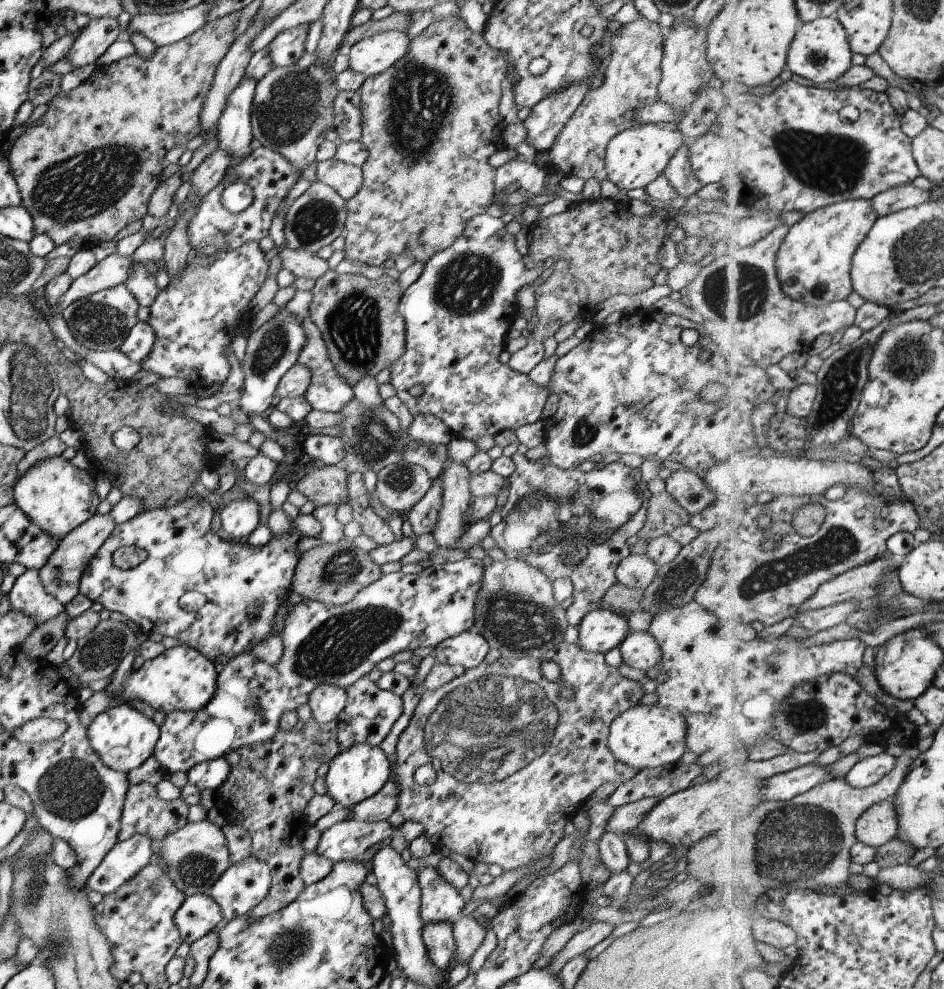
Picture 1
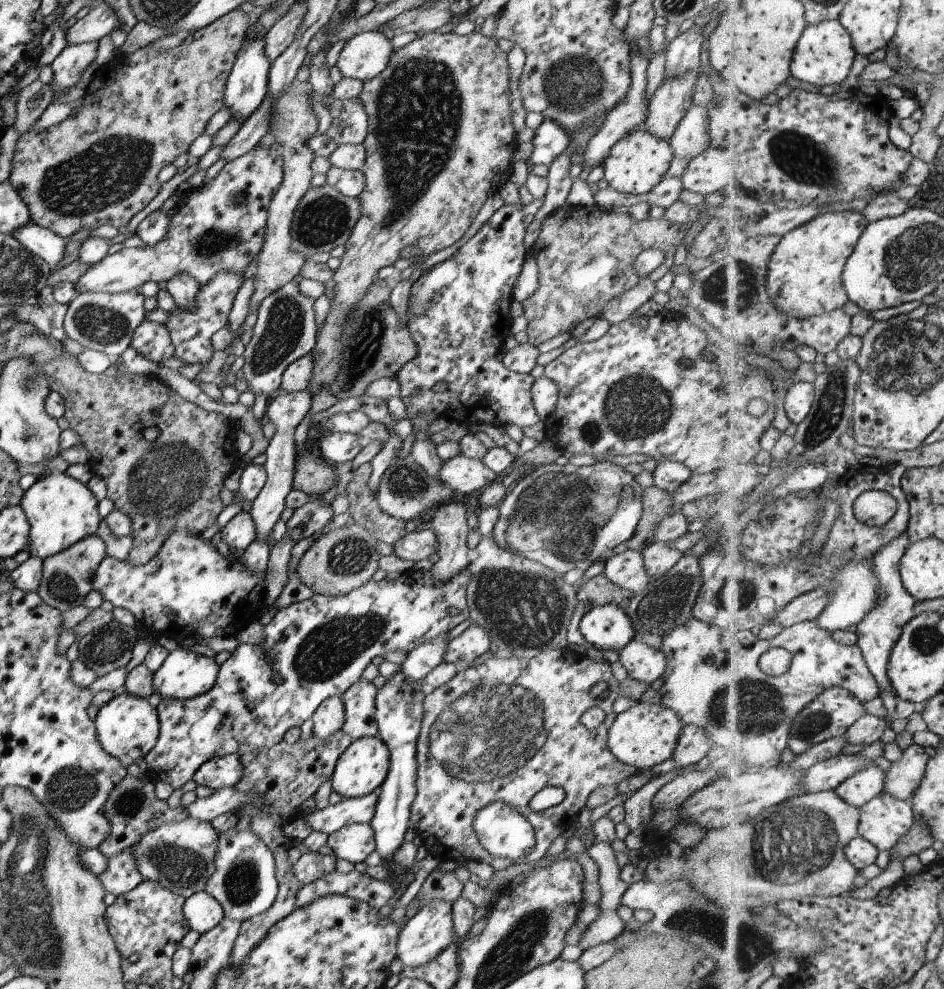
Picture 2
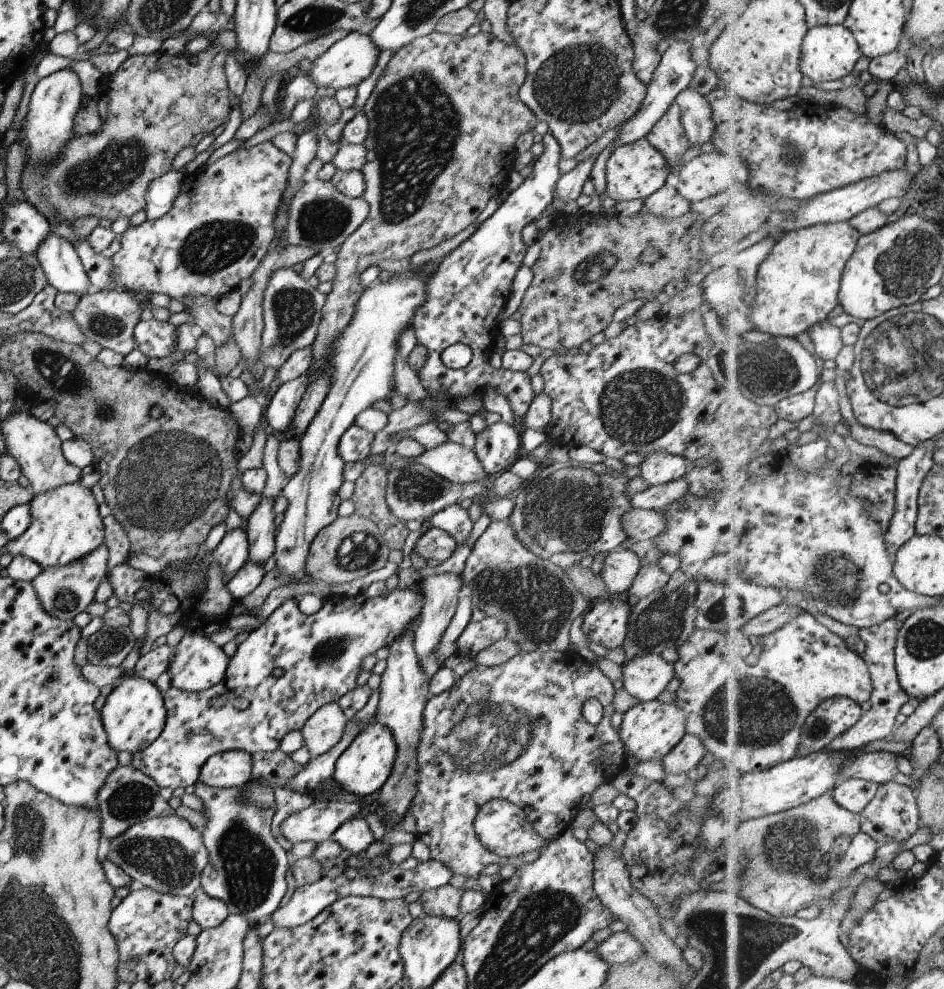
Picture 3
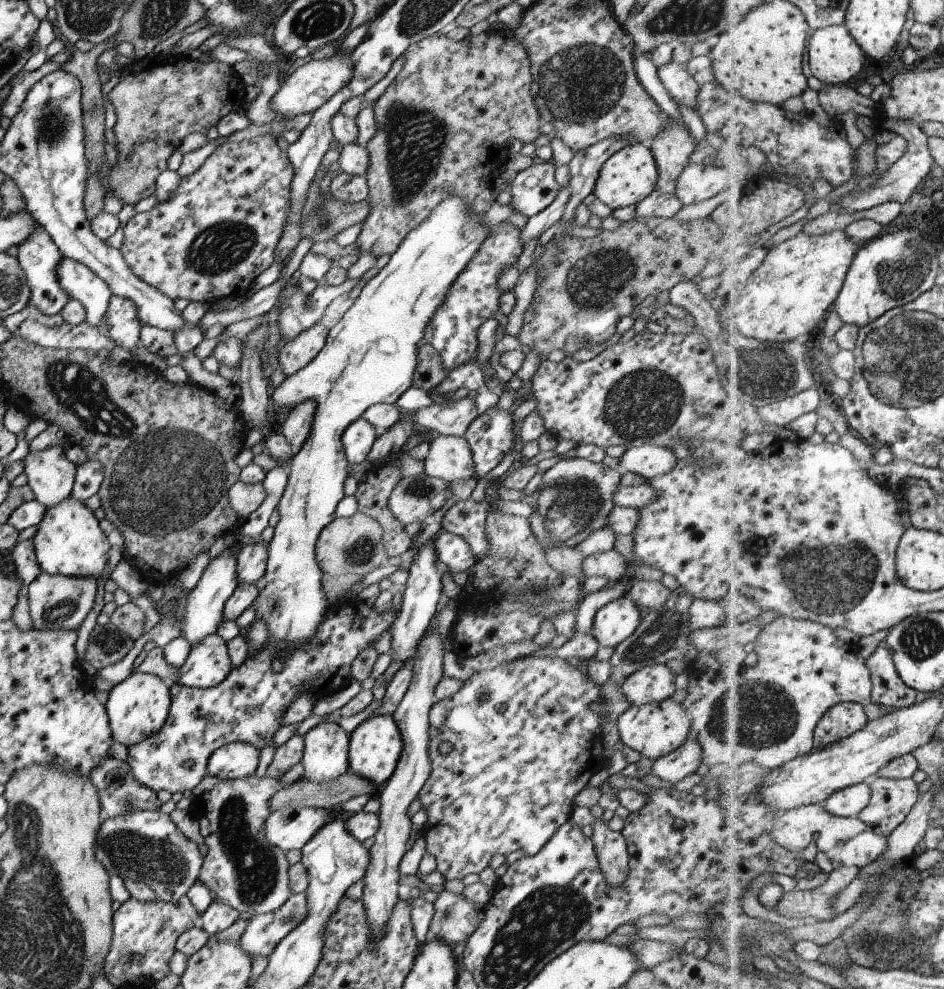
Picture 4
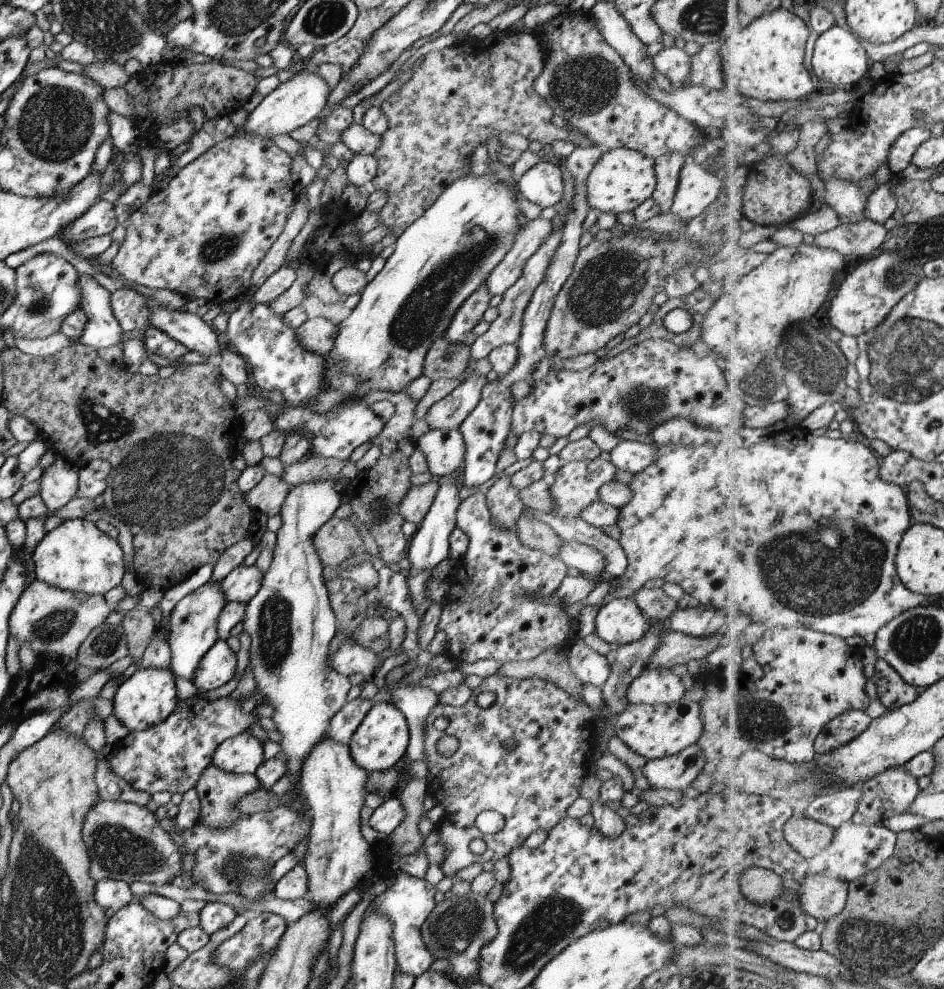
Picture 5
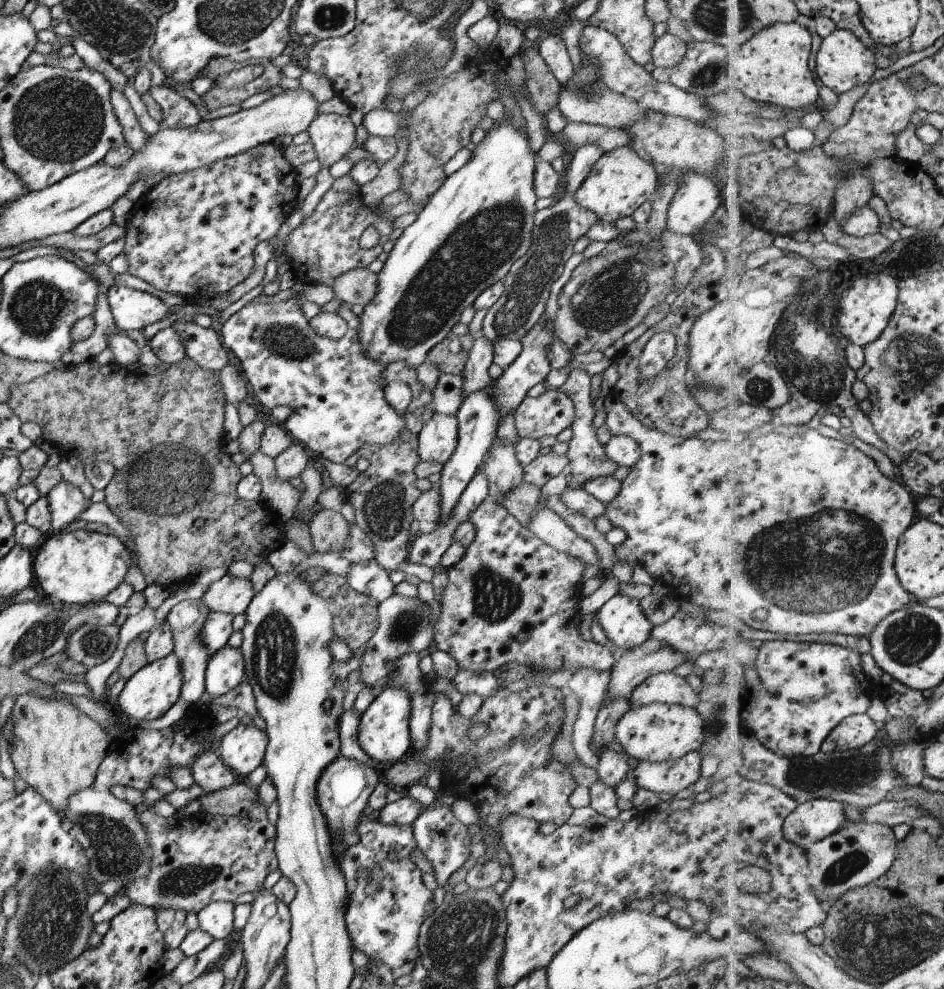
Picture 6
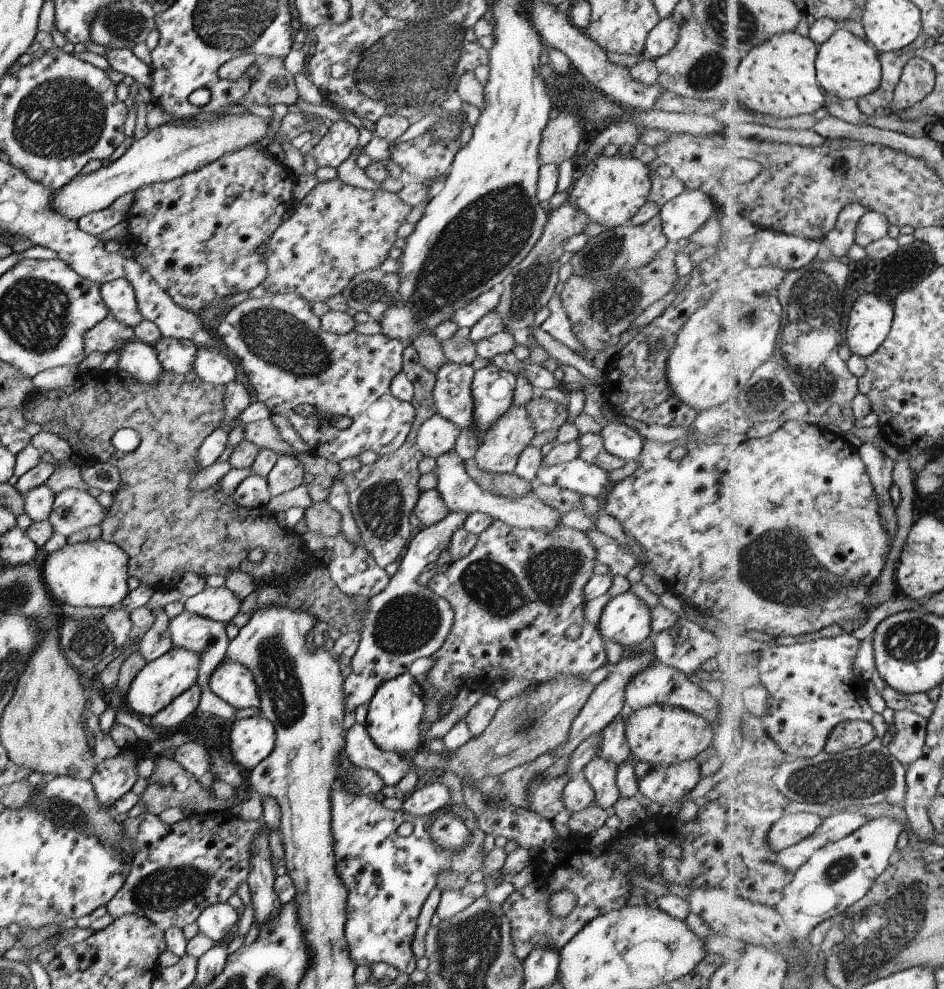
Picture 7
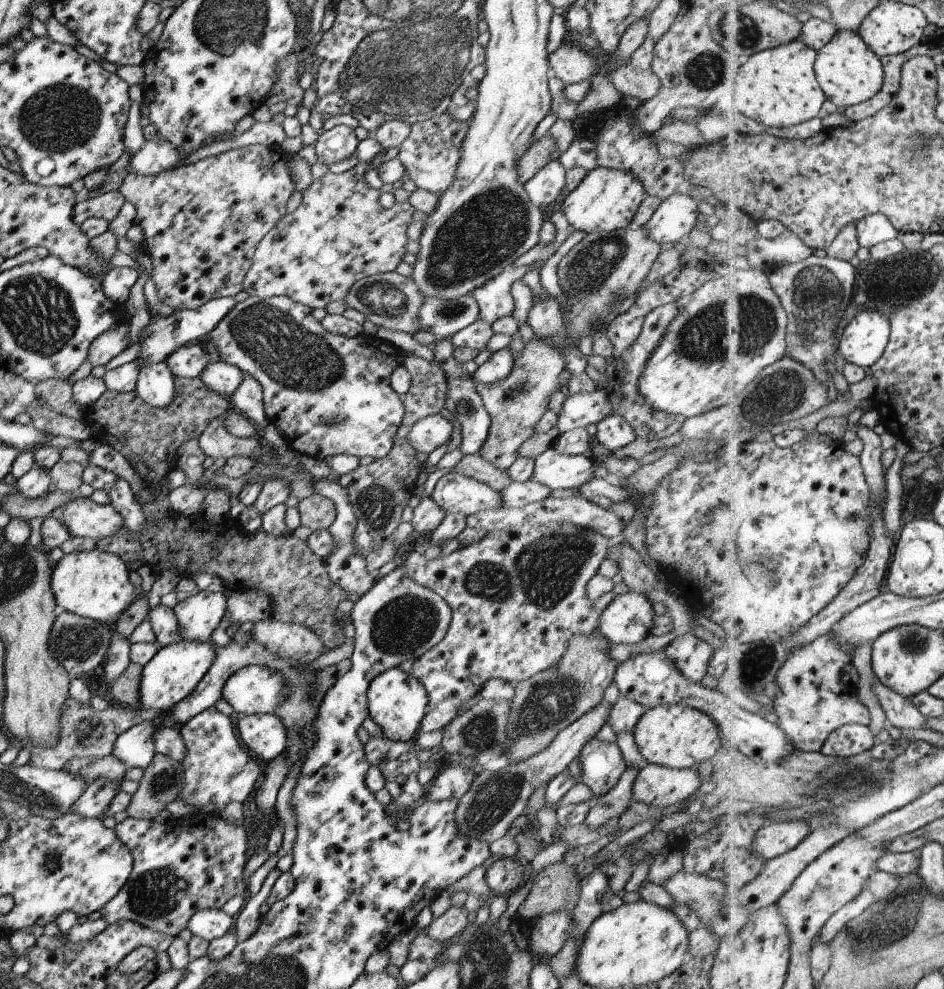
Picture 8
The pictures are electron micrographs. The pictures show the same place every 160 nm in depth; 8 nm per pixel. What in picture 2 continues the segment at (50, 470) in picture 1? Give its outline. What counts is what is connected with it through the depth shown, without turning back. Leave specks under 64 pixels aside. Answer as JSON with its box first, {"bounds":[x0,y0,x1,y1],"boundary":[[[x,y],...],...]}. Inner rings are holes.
{"bounds":[18,471,100,560],"boundary":[[[54,471],[44,477],[37,477],[36,481],[24,491],[18,504],[29,525],[26,555],[43,560],[70,544],[75,544],[84,536],[95,534],[100,522],[97,503],[86,485],[65,472]]]}

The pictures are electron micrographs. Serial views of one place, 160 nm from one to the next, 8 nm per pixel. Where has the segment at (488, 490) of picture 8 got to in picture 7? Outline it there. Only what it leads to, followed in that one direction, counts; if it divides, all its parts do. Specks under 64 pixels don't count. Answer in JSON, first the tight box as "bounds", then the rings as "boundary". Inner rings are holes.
{"bounds":[435,452,560,532],"boundary":[[[451,452],[441,454],[435,458],[435,490],[441,501],[445,504],[448,512],[461,512],[461,514],[469,515],[470,513],[479,512],[493,519],[502,521],[507,526],[515,528],[531,528],[531,531],[554,532],[558,531],[560,513],[549,506],[543,506],[535,496],[528,494],[523,498],[510,498],[505,495],[491,494],[483,488],[479,488],[469,476],[465,473],[461,458]]]}

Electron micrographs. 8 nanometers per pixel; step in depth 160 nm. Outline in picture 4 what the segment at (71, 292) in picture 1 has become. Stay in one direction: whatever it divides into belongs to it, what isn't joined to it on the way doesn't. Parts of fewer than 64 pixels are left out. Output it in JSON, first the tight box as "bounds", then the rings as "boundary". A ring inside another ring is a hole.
{"bounds":[118,135,293,306],"boundary":[[[257,135],[243,139],[240,142],[227,142],[218,146],[213,153],[211,153],[204,163],[188,177],[181,178],[181,182],[177,188],[172,192],[172,195],[167,201],[156,203],[153,208],[142,213],[135,213],[122,230],[122,243],[118,248],[121,251],[123,260],[131,269],[131,272],[140,278],[144,283],[150,287],[156,288],[161,294],[167,296],[172,301],[175,298],[185,298],[191,302],[202,302],[208,306],[213,306],[216,300],[220,298],[234,299],[237,297],[244,297],[249,284],[253,279],[265,270],[274,260],[274,248],[277,244],[277,239],[281,234],[284,222],[286,221],[288,202],[290,201],[290,182],[293,176],[293,169],[286,151],[281,151],[275,143],[275,138],[271,135]]]}

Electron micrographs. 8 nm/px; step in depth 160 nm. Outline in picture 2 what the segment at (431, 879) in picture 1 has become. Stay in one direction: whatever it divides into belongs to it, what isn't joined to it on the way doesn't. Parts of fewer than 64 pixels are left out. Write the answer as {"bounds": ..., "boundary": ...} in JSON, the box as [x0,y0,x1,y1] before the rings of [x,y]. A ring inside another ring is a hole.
{"bounds":[396,899,457,967],"boundary":[[[433,899],[424,904],[405,924],[396,938],[396,956],[402,965],[416,967],[435,958],[450,942],[457,941],[452,929],[452,903]]]}

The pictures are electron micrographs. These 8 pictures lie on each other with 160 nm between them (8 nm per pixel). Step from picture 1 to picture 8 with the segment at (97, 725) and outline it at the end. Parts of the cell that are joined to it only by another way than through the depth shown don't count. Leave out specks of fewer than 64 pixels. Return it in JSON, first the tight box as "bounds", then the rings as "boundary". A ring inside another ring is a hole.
{"bounds":[138,641,215,711],"boundary":[[[179,641],[161,647],[145,666],[142,666],[138,686],[138,708],[165,711],[185,698],[207,672],[214,659],[215,649],[209,642]]]}

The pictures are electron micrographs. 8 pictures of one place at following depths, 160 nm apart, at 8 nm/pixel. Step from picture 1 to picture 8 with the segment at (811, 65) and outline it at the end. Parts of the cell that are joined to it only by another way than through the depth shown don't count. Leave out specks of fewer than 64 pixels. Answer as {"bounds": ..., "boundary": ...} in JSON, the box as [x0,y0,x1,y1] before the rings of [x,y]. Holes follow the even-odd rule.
{"bounds":[816,30,886,109],"boundary":[[[839,30],[833,40],[818,52],[816,75],[828,100],[845,109],[878,95],[886,80],[881,57],[854,30]]]}

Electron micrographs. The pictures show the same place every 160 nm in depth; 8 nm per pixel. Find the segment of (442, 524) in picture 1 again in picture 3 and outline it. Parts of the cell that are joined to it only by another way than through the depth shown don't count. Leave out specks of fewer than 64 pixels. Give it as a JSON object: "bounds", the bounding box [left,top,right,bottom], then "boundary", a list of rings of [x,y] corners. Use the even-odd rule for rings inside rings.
{"bounds":[412,573,462,676],"boundary":[[[442,573],[429,575],[421,580],[422,607],[419,611],[419,622],[412,632],[413,650],[420,662],[423,672],[430,676],[441,666],[434,657],[434,648],[441,638],[443,630],[454,615],[457,606],[459,593],[462,586],[460,574]]]}

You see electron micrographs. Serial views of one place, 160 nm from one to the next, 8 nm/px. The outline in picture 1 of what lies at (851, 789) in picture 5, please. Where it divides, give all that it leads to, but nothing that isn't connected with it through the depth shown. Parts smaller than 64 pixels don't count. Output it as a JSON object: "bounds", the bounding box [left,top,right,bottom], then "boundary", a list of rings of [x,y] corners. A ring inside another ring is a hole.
{"bounds":[844,750,898,789],"boundary":[[[885,750],[872,757],[858,761],[844,777],[847,782],[858,789],[876,785],[887,776],[898,763],[898,758],[891,756]]]}

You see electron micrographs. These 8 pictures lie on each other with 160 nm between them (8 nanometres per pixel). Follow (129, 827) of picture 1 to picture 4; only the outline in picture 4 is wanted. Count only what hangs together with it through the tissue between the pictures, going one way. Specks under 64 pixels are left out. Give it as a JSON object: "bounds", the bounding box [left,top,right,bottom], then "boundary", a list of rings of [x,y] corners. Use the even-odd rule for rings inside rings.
{"bounds":[88,757,161,819],"boundary":[[[110,757],[105,759],[88,774],[88,779],[96,788],[102,819],[122,817],[130,812],[158,811],[161,803],[156,793],[145,785],[139,784],[131,774],[131,769],[125,761]]]}

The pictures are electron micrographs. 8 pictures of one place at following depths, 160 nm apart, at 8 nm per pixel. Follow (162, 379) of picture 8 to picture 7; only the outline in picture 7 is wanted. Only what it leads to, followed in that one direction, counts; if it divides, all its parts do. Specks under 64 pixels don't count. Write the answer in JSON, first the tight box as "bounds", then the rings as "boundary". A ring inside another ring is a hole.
{"bounds":[114,339,163,384],"boundary":[[[131,339],[125,342],[117,351],[117,366],[114,372],[127,372],[133,380],[139,384],[157,384],[163,372],[161,364],[157,360],[154,348],[143,344],[139,339]]]}

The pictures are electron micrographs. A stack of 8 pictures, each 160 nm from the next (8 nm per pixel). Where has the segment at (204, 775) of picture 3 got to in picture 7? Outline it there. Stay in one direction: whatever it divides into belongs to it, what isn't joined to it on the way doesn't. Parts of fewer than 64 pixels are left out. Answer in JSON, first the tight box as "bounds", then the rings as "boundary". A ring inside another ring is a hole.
{"bounds":[229,713,275,770],"boundary":[[[259,713],[231,723],[229,752],[240,768],[251,770],[259,764],[275,746],[275,730],[269,720]]]}

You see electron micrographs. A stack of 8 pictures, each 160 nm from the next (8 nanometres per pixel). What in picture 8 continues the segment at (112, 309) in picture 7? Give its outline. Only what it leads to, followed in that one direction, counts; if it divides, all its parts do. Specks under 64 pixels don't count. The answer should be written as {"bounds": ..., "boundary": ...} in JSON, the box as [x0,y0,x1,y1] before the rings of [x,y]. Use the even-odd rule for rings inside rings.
{"bounds":[100,267,137,307],"boundary":[[[111,267],[100,279],[103,294],[112,303],[121,307],[129,296],[129,288],[133,286],[137,274],[132,267]]]}

